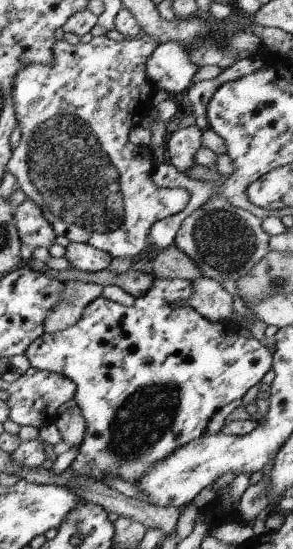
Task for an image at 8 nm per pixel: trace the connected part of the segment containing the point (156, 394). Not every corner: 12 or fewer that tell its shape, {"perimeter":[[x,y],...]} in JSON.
{"perimeter":[[187,279],[26,348],[76,386],[69,468],[134,482],[215,434],[272,354]]}

